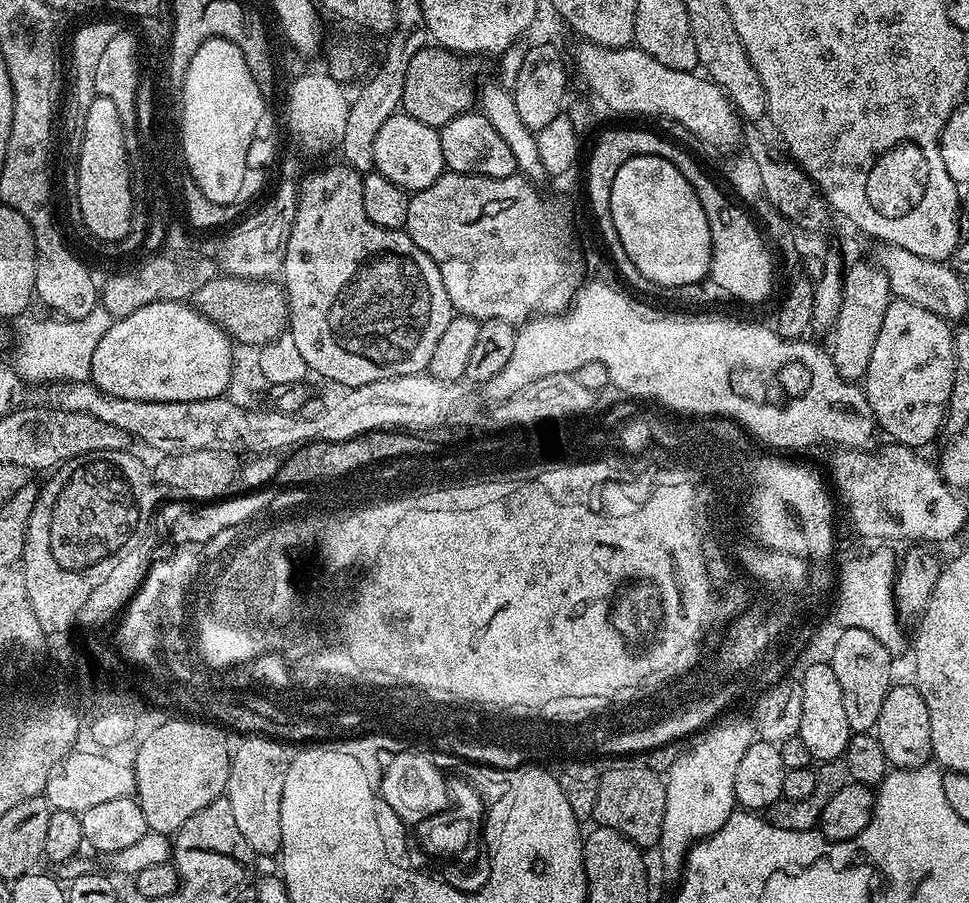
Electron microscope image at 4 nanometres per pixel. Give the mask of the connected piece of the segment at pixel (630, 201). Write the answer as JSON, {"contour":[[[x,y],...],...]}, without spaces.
{"contour":[[[661,156],[630,158],[630,162],[626,162],[622,170],[618,170],[618,174],[614,174],[610,190],[610,214],[614,230],[618,230],[622,250],[650,282],[660,285],[661,288],[686,286],[698,283],[709,275],[712,266],[712,239],[706,210],[702,210],[698,194],[692,189],[690,182],[686,182],[678,166],[666,162],[666,158]]]}

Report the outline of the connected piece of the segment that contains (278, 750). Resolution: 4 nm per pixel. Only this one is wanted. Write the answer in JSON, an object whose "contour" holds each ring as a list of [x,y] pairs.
{"contour":[[[248,734],[230,752],[226,798],[253,854],[276,856],[282,846],[282,786],[290,763],[290,752],[283,747],[287,748],[279,739]]]}

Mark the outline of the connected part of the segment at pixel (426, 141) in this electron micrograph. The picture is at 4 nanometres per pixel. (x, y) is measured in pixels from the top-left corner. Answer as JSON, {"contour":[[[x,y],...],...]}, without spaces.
{"contour":[[[407,114],[386,118],[378,138],[374,138],[374,168],[409,194],[422,191],[446,170],[439,131]]]}

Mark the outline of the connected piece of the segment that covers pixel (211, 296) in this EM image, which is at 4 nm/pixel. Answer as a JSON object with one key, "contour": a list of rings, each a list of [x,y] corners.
{"contour":[[[217,274],[198,288],[194,307],[201,316],[223,328],[237,345],[249,344],[252,350],[259,350],[271,340],[285,335],[288,326],[288,298],[279,283],[272,283],[276,282]]]}

